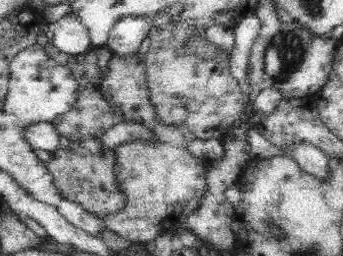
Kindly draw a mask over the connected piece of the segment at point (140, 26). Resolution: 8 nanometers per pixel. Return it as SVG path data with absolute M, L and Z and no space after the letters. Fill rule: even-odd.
M127 16L121 18L114 26L107 37L106 46L116 55L126 56L138 51L142 40L149 34L149 30L155 24L156 16L147 17Z

